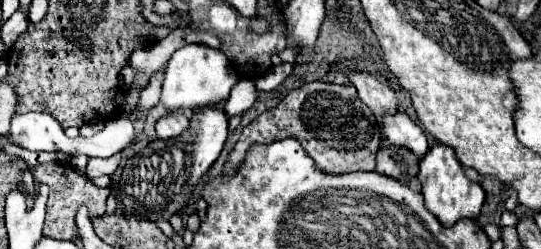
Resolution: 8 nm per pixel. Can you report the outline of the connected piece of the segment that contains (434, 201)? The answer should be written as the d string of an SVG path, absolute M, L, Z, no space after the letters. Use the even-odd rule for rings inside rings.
M442 143L434 145L424 159L420 161L420 173L418 179L422 183L422 195L424 195L424 205L428 211L434 213L434 217L444 225L452 227L460 219L476 219L480 215L482 203L484 203L484 189L478 183L472 183L464 171L460 161L456 159L454 151Z

